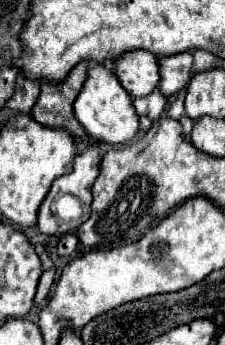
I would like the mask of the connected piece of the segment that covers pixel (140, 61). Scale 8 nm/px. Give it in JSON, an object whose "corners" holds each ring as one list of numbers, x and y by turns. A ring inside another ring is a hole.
{"corners":[[142,49,126,51,114,59,112,73,132,97,144,97,152,93,160,81,158,59,150,51]]}

